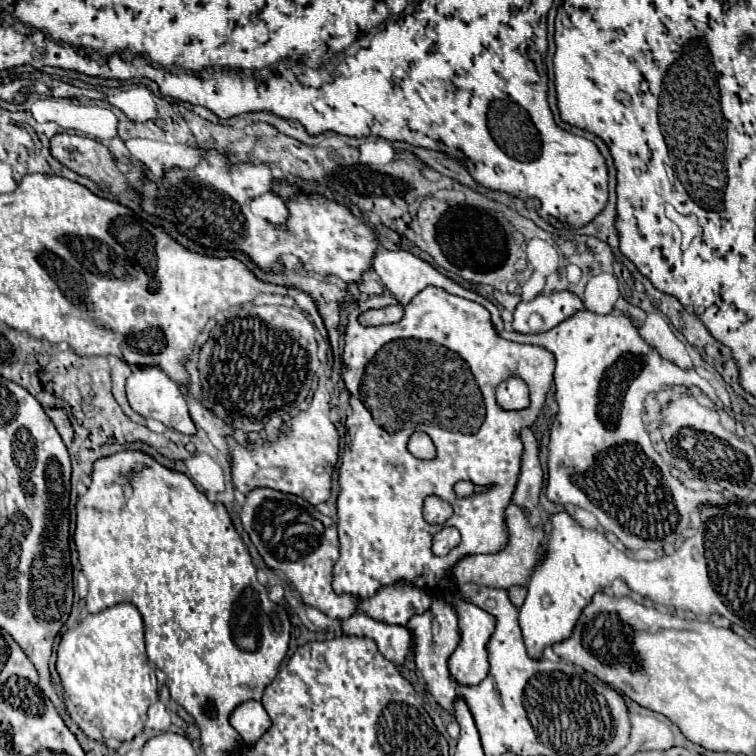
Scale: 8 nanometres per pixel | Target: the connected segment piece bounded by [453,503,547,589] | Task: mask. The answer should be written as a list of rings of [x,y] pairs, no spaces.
[[[510,503],[505,509],[505,522],[508,531],[507,545],[497,551],[497,553],[485,553],[485,555],[465,555],[453,565],[453,579],[457,585],[463,583],[479,583],[487,587],[511,587],[511,585],[525,585],[527,575],[539,561],[539,545],[546,539],[546,533],[543,533],[541,527],[531,527],[528,514],[525,511]]]

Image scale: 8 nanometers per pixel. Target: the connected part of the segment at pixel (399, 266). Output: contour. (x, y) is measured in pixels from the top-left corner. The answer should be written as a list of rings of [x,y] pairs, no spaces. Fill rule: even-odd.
[[[379,249],[379,251],[375,253],[375,257],[373,257],[371,269],[379,275],[381,283],[383,283],[383,285],[393,293],[393,297],[395,297],[401,305],[407,305],[407,303],[415,297],[415,293],[417,293],[417,291],[421,291],[421,289],[425,289],[427,285],[435,285],[435,287],[445,289],[445,291],[447,291],[447,293],[451,293],[451,295],[459,295],[459,297],[465,297],[465,299],[469,299],[469,301],[481,303],[485,309],[489,309],[495,329],[497,329],[499,333],[503,331],[503,319],[501,319],[501,315],[499,315],[499,309],[497,309],[491,301],[483,299],[481,295],[477,295],[477,293],[473,293],[473,291],[469,291],[469,289],[463,289],[461,285],[457,285],[457,283],[455,283],[455,281],[451,281],[449,277],[441,275],[441,273],[439,273],[435,267],[431,267],[427,261],[421,261],[419,257],[415,257],[415,255],[413,255],[413,253],[409,253],[409,251],[403,251],[403,249],[397,249],[397,251]]]

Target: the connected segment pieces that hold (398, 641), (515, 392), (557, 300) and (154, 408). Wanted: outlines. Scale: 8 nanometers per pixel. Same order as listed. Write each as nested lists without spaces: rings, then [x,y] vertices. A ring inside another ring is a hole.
[[[349,617],[343,621],[343,633],[347,635],[363,635],[377,643],[379,651],[395,663],[403,663],[407,651],[411,647],[409,629],[400,625],[379,623],[371,617]]]
[[[508,379],[497,387],[496,399],[503,409],[523,409],[529,405],[527,385],[521,379]]]
[[[555,291],[551,295],[539,295],[533,301],[521,301],[515,307],[513,331],[535,333],[531,331],[531,325],[529,325],[531,315],[541,317],[541,329],[537,331],[549,331],[555,325],[559,325],[561,321],[573,317],[581,309],[583,309],[581,299],[571,291]]]
[[[137,367],[137,369],[133,369],[131,377],[127,379],[127,399],[129,399],[131,409],[135,413],[139,413],[141,417],[157,419],[163,425],[167,425],[179,433],[185,433],[185,435],[197,433],[197,427],[191,421],[185,397],[181,395],[179,387],[159,367]]]

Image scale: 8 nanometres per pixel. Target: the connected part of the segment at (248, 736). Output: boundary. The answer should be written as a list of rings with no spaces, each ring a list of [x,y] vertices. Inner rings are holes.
[[[245,701],[237,705],[229,717],[229,723],[247,745],[255,743],[271,727],[271,719],[259,701]]]

